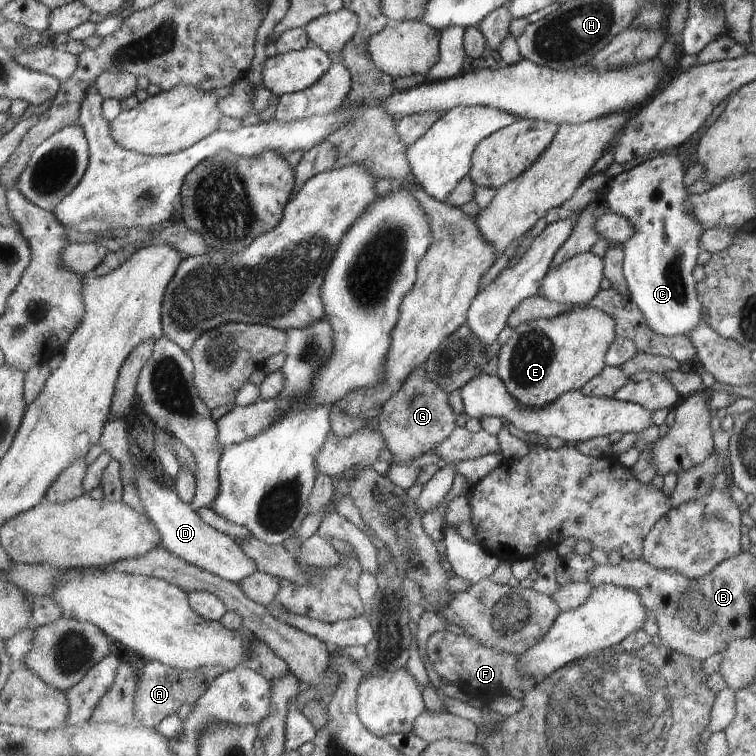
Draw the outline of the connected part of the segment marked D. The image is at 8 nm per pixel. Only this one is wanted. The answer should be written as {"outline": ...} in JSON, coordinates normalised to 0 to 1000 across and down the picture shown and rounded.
{"outline":[[[179,616],[179,628],[187,657],[193,671],[194,680],[209,694],[216,705],[216,720],[230,733],[239,735],[250,745],[262,751],[319,772],[320,769],[332,763],[344,754],[339,739],[335,739],[324,725],[307,708],[299,706],[282,696],[278,696],[267,681],[257,675],[254,667],[246,667],[231,646],[221,646],[206,638],[198,624],[189,622],[190,616]]]}

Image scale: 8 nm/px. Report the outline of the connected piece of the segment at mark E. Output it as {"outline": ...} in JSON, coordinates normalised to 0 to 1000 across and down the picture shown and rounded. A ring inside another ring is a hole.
{"outline":[[[780,403],[751,409],[730,421],[685,430],[659,468],[657,497],[694,538],[713,541],[749,517],[769,513],[802,484],[800,468],[815,447],[812,422]]]}

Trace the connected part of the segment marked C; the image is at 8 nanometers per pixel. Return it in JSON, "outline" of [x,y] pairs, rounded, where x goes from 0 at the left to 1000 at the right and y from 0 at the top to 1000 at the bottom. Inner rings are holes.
{"outline":[[[870,205],[808,235],[804,254],[799,259],[807,280],[825,284],[840,302],[840,308],[827,320],[824,329],[824,361],[832,380],[833,397],[847,409],[860,437],[868,442],[913,448],[915,435],[930,422],[930,407],[922,393],[922,373],[915,366],[915,357],[929,332],[925,315],[931,304],[907,280],[905,272],[906,262],[911,258],[903,251],[906,228],[894,205]]]}

